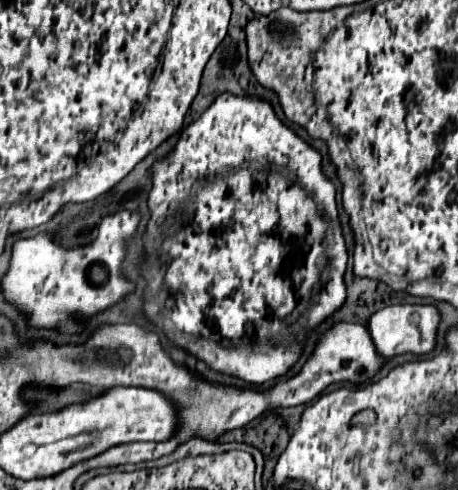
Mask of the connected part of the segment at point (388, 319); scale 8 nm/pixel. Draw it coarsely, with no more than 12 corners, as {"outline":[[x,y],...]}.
{"outline":[[399,304],[367,320],[383,358],[435,346],[435,306]]}

